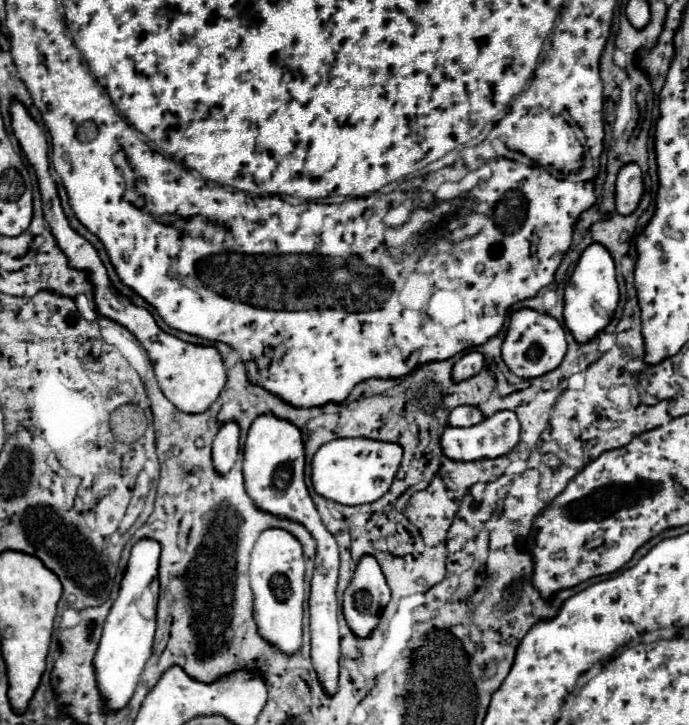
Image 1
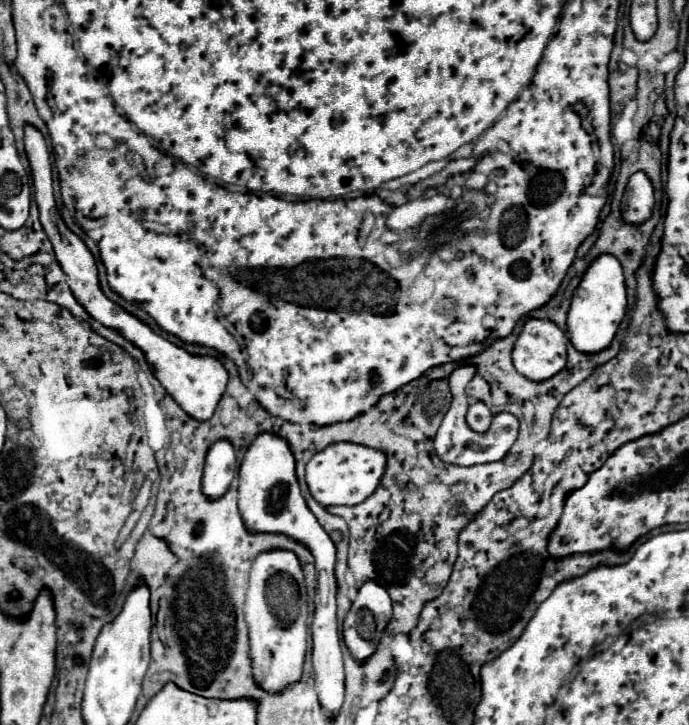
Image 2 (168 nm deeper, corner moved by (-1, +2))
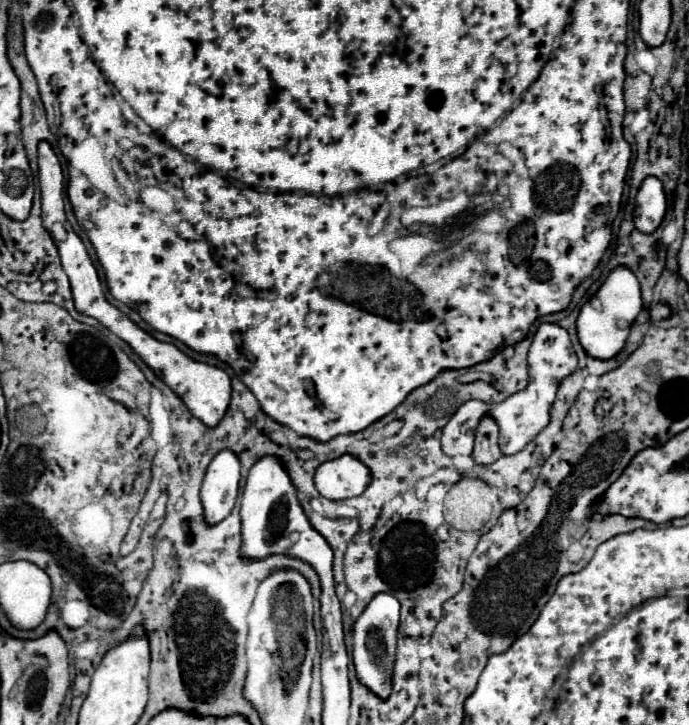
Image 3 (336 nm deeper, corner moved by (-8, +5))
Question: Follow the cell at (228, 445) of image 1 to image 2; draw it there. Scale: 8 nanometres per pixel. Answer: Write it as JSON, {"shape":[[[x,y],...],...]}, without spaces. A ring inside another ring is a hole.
{"shape":[[[224,439],[216,441],[206,455],[202,491],[210,499],[222,497],[236,473],[238,473],[238,467],[236,467],[236,453],[232,449],[232,443]]]}

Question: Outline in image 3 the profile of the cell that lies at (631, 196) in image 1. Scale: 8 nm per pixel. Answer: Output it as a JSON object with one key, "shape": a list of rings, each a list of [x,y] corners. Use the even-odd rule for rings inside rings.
{"shape":[[[645,178],[637,194],[637,216],[635,226],[643,234],[653,234],[665,216],[665,192],[657,178]]]}

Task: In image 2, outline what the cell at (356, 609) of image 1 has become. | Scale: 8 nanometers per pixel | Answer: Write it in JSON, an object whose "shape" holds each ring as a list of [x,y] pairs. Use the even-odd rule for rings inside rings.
{"shape":[[[368,579],[356,593],[356,599],[352,601],[352,607],[344,619],[344,629],[342,629],[342,635],[344,635],[344,643],[348,645],[350,653],[354,659],[362,661],[366,657],[370,657],[374,651],[376,651],[376,645],[388,625],[392,617],[392,603],[390,603],[390,595],[388,591],[374,579]]]}

